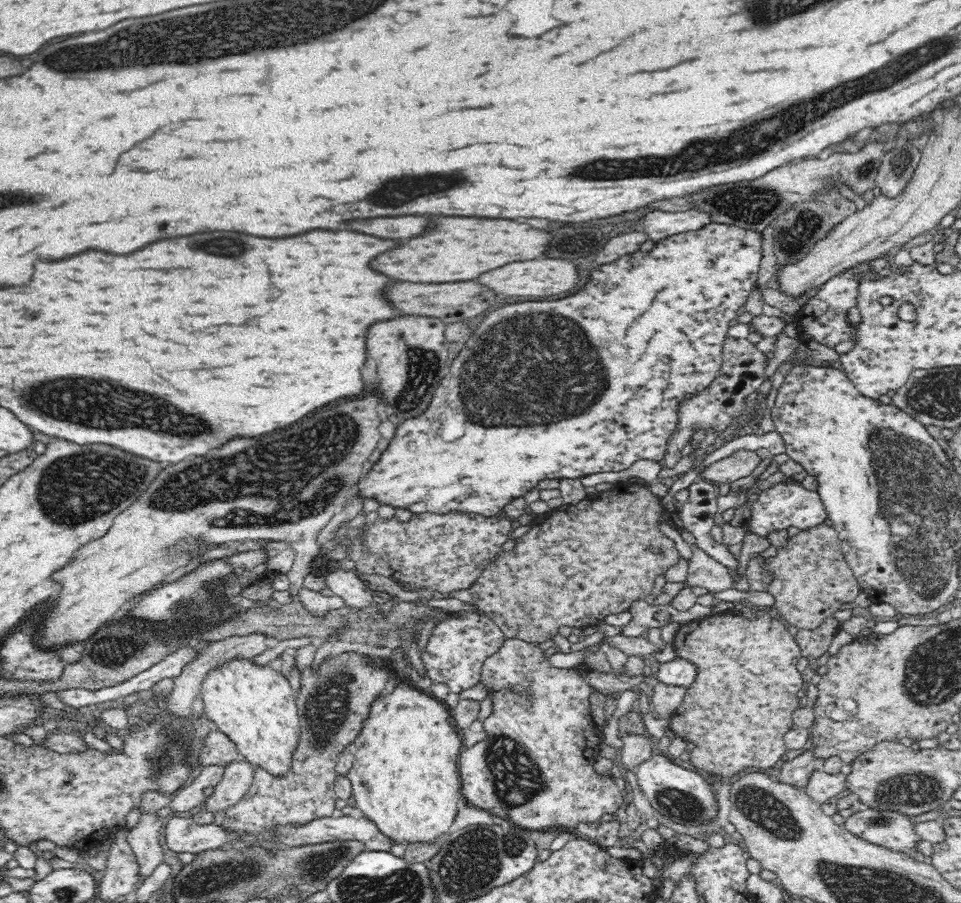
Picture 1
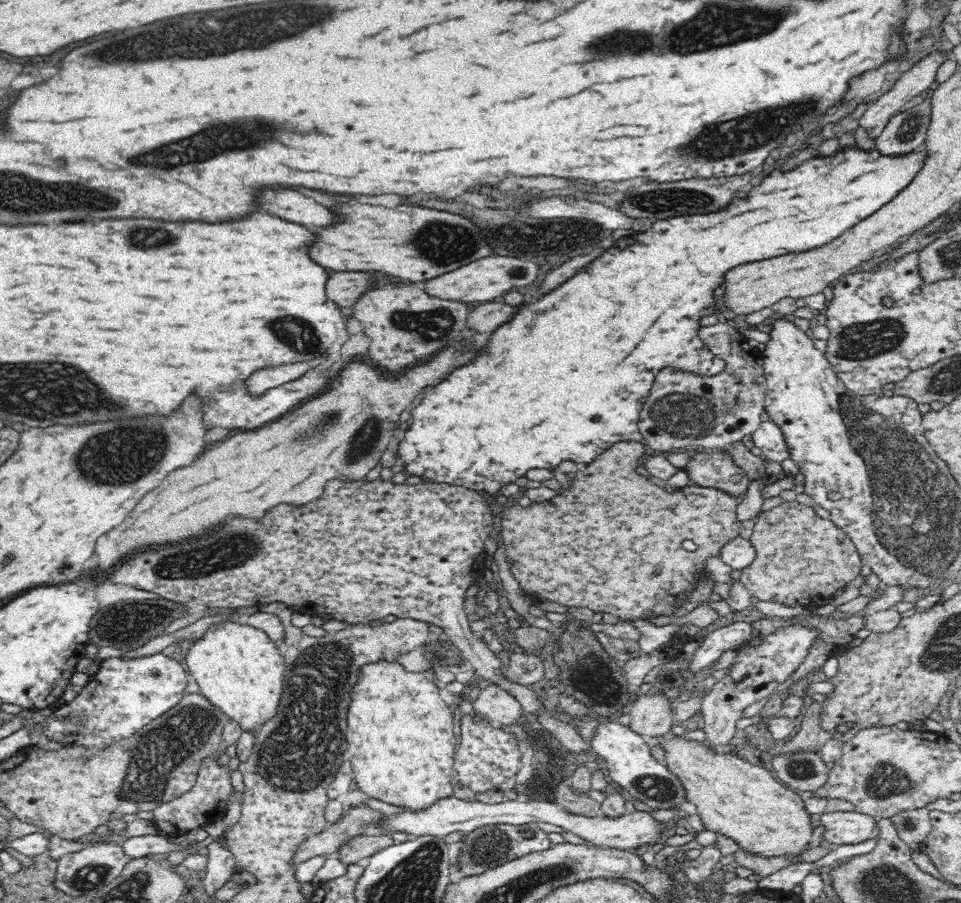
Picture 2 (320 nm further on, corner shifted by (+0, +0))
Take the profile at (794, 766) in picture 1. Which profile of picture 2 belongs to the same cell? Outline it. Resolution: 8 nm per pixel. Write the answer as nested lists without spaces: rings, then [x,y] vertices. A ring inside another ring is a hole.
[[[811,701],[804,714],[800,730],[779,750],[781,752],[794,752],[794,750],[819,752],[824,743],[833,737],[828,731],[822,729],[820,719],[822,709],[822,702]]]

